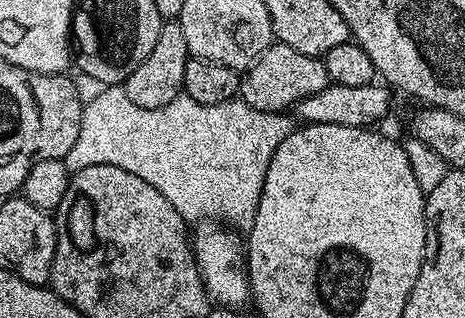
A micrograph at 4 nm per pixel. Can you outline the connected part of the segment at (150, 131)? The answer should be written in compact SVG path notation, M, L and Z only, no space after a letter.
M110 85L101 88L99 91L101 93L92 102L87 102L84 105L84 114L82 115L82 123L78 131L78 139L74 139L74 147L70 147L68 154L62 158L64 166L69 171L75 171L82 167L94 167L95 165L122 167L122 171L130 171L130 175L138 175L138 179L143 179L146 183L150 183L150 187L154 187L154 191L166 195L166 199L170 199L174 211L178 211L178 215L182 215L185 222L204 221L209 217L212 220L209 222L223 223L236 231L247 231L252 228L254 215L258 211L258 199L262 195L264 184L266 183L266 167L270 167L270 159L274 159L274 151L278 151L282 139L286 139L286 135L290 135L293 131L294 121L291 116L288 118L285 112L263 113L254 107L250 107L242 99L203 105L202 103L194 103L194 99L183 95L170 99L170 103L166 107L147 109L146 107L138 107L134 103L130 103L126 91L120 85Z

